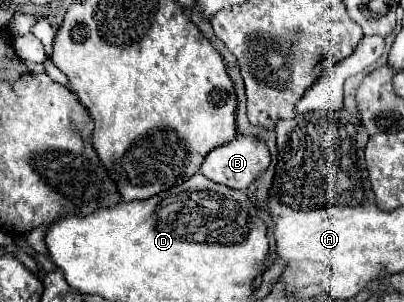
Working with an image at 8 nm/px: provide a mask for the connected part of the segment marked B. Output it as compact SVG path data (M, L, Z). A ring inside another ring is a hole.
M238 133L230 143L216 147L206 157L206 161L200 167L200 173L206 175L206 177L210 177L212 181L228 185L232 189L248 189L248 185L254 179L258 179L268 169L268 165L270 165L268 145L264 141L260 141L258 137L254 137L254 135L242 135L242 133Z

